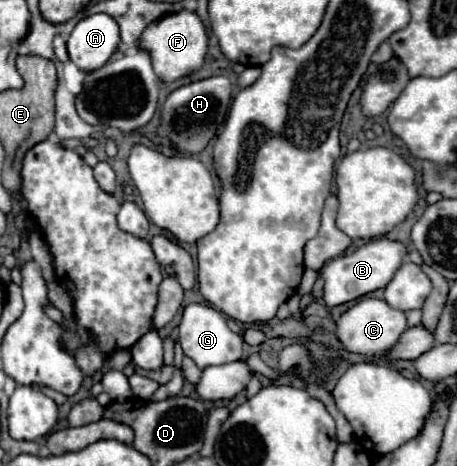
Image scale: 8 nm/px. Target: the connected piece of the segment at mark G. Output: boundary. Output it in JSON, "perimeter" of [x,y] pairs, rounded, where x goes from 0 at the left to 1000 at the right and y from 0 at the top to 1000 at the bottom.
{"perimeter":[[[414,652],[405,661],[392,695],[392,730],[405,764],[414,764],[440,794],[453,785],[497,781],[532,768],[532,725],[501,708],[497,687],[488,682],[484,670],[444,652]]]}

